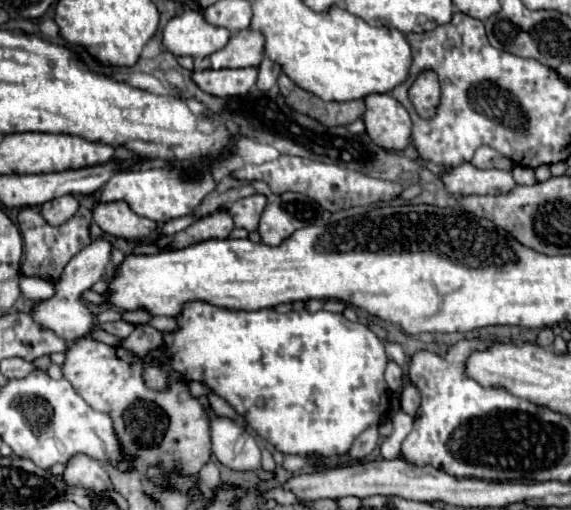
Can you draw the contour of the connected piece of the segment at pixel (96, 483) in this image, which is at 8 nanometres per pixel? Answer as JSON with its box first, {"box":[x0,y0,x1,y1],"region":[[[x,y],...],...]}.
{"box":[63,454,113,492],"region":[[[79,454],[67,462],[63,480],[69,486],[81,486],[91,492],[113,490],[113,484],[109,480],[109,474],[105,472],[103,464],[99,464],[97,460],[91,460],[89,456],[83,456],[83,454]]]}

